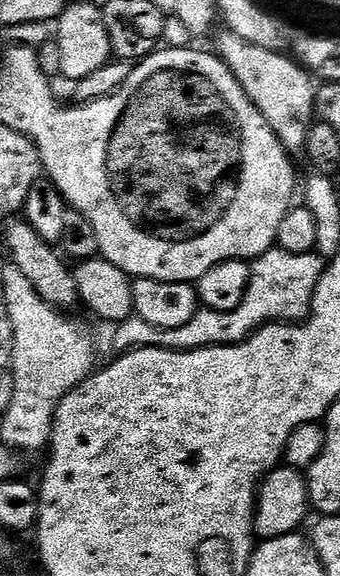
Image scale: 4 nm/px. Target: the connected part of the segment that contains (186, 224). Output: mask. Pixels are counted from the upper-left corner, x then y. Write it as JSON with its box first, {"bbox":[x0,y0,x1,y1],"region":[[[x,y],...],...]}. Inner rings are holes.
{"bbox":[19,46,296,284],"region":[[[196,46],[161,47],[139,61],[126,78],[124,85],[116,89],[111,96],[81,103],[79,105],[81,108],[59,108],[55,98],[48,92],[40,92],[37,96],[24,96],[20,100],[21,106],[28,108],[28,112],[20,116],[19,131],[29,137],[40,151],[40,162],[47,179],[64,195],[69,209],[79,212],[86,218],[86,222],[98,238],[99,255],[114,266],[118,266],[118,270],[122,270],[130,278],[192,284],[200,280],[202,274],[206,274],[206,270],[227,260],[251,262],[264,252],[270,251],[275,245],[278,226],[282,226],[282,218],[286,218],[289,208],[293,207],[292,195],[296,192],[296,172],[292,169],[293,157],[280,144],[279,138],[273,134],[272,128],[252,105],[250,98],[246,98],[242,86],[238,86],[234,74],[225,66],[224,61],[219,55],[209,52],[199,52]]]}

